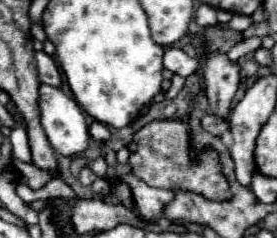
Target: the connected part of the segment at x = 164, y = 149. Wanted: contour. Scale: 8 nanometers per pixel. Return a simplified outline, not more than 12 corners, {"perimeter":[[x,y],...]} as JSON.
{"perimeter":[[187,120],[135,132],[133,174],[153,188],[233,198],[217,152],[193,156]]}

